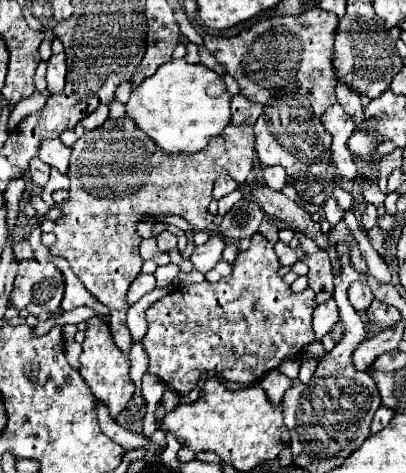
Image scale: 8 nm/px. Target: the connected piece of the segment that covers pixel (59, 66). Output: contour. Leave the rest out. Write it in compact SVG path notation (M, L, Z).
M59 53L59 55L53 55L49 61L47 61L47 89L51 95L57 95L61 93L61 89L65 87L65 73L67 73L67 67L65 67L65 53Z

